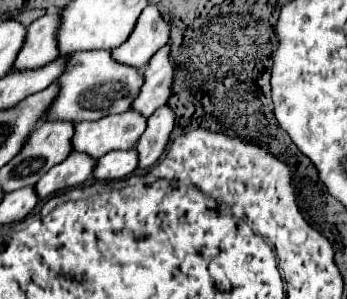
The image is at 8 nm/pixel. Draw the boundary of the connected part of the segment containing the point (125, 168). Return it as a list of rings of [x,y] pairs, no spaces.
[[[129,149],[129,151],[111,151],[109,155],[103,155],[97,161],[95,167],[95,179],[123,179],[127,175],[131,175],[139,165],[139,153],[137,149]]]

